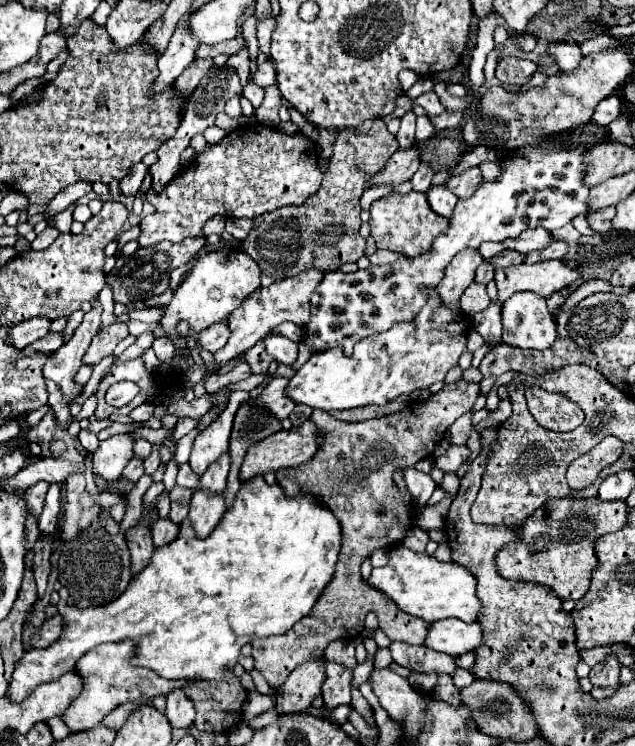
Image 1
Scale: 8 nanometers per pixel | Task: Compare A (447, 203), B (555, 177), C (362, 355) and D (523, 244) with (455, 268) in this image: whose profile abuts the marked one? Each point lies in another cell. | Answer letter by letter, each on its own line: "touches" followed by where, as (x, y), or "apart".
A: apart
B: touches (451, 260)
C: touches (442, 303)
D: apart

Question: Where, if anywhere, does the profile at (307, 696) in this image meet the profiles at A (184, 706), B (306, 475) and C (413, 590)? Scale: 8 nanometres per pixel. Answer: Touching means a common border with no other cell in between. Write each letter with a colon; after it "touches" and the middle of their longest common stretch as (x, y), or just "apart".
A: apart
B: touches (295, 669)
C: apart

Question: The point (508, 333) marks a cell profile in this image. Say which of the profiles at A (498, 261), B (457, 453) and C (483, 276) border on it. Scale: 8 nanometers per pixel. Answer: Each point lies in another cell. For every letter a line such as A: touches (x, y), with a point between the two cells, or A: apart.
A: apart
B: apart
C: apart

